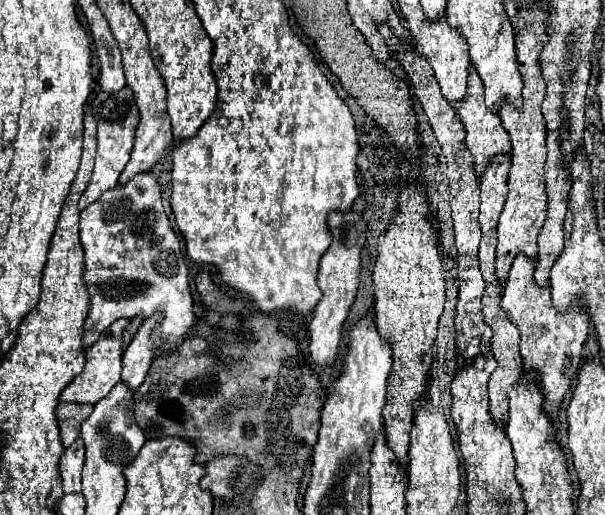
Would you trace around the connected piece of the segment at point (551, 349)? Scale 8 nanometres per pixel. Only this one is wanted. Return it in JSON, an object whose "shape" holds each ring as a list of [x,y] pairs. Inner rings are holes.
{"shape":[[[518,254],[504,288],[500,308],[520,330],[520,354],[524,372],[536,374],[536,382],[544,394],[542,408],[546,416],[552,418],[560,410],[566,392],[572,388],[578,376],[582,364],[582,346],[588,338],[588,314],[578,310],[578,306],[566,314],[560,314],[550,302],[550,288],[538,288],[532,274],[534,262],[524,254]]]}

